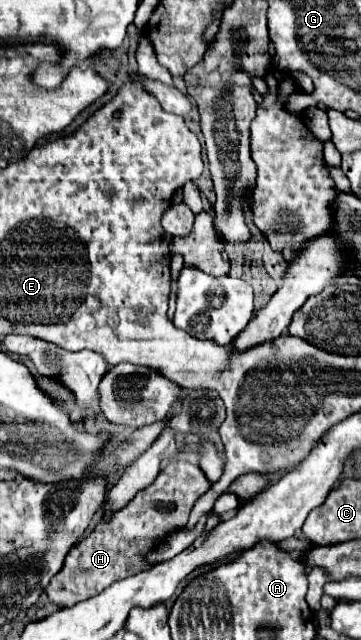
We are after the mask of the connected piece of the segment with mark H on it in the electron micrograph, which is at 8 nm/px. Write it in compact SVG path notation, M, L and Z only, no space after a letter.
M185 460L169 462L151 486L141 490L123 510L115 512L109 522L99 522L91 536L67 554L63 570L55 574L47 586L49 598L61 608L75 606L77 602L103 592L107 586L111 586L111 582L137 574L139 570L147 570L149 566L145 564L143 554L153 548L155 540L161 540L175 528L187 524L193 504L199 500L199 496L209 492L209 488L211 482L205 478L199 466Z

